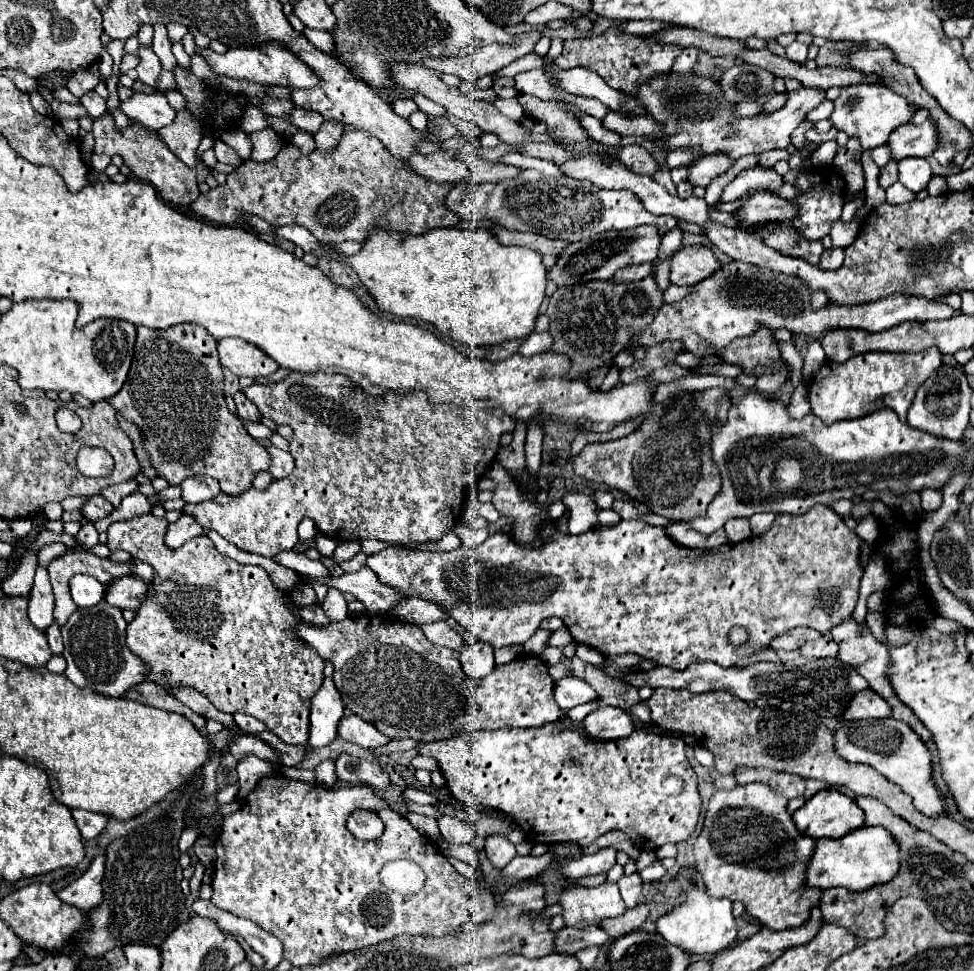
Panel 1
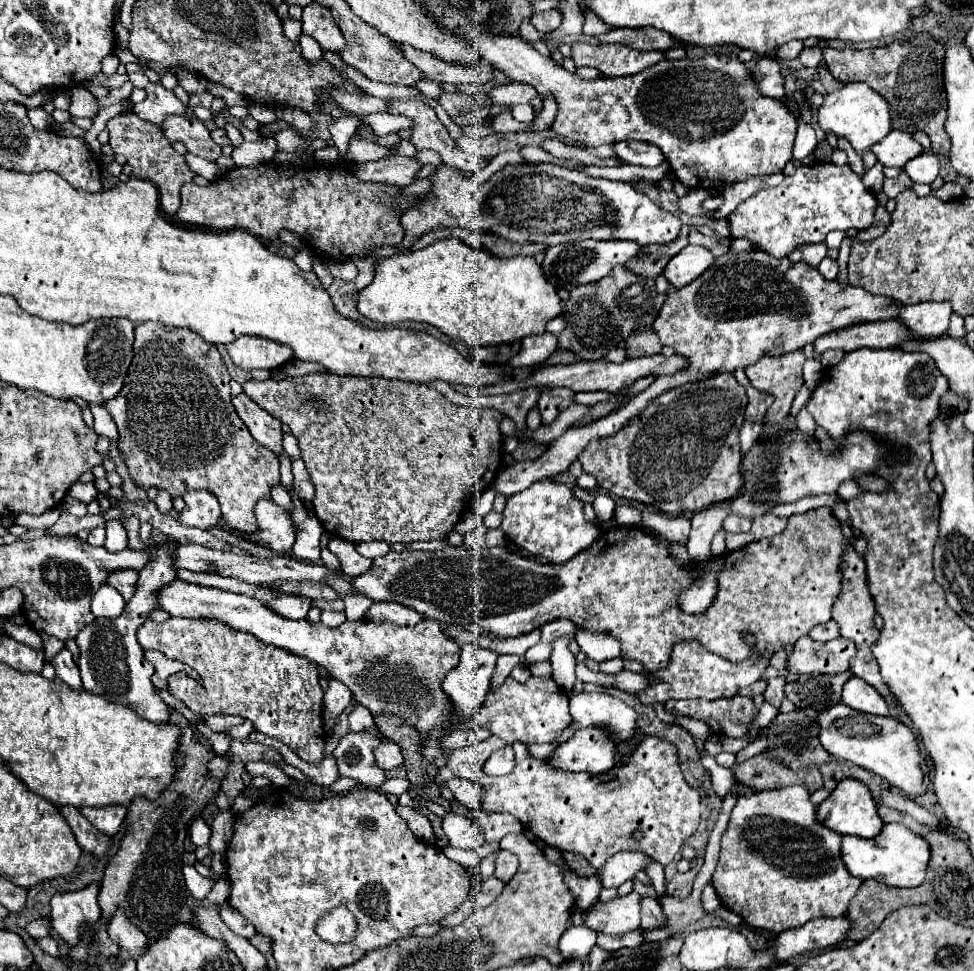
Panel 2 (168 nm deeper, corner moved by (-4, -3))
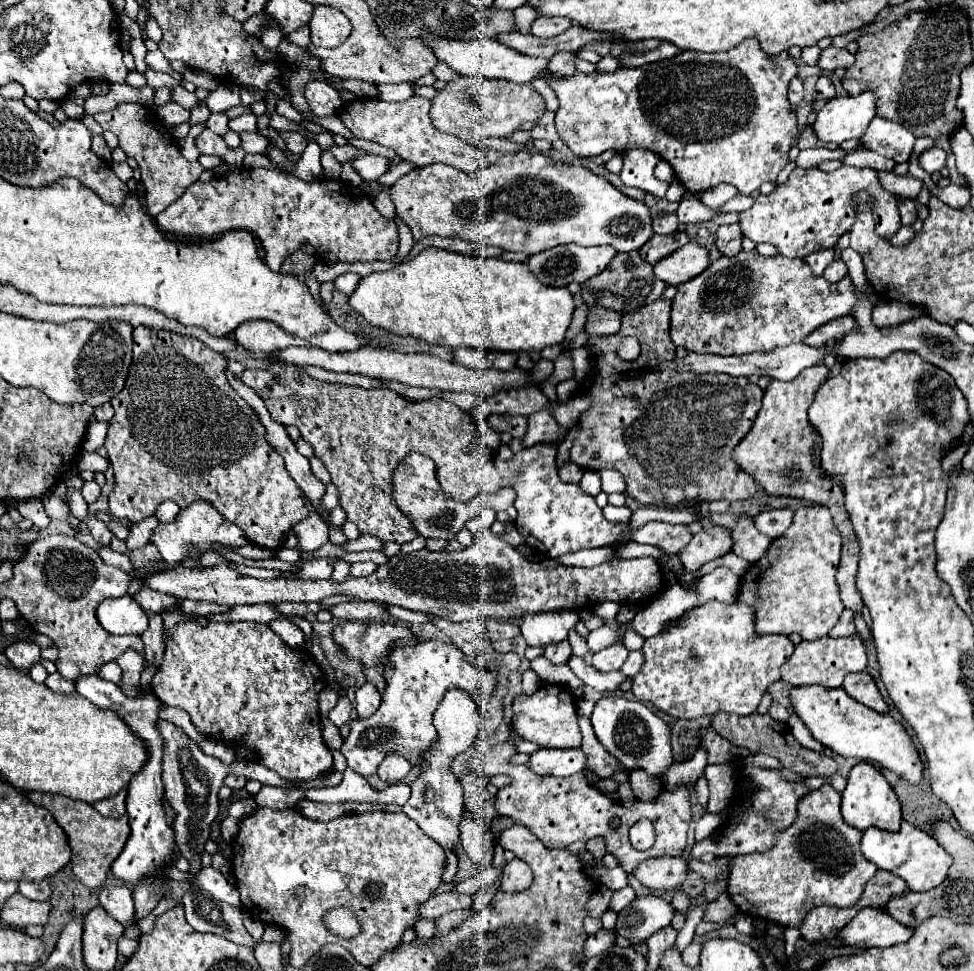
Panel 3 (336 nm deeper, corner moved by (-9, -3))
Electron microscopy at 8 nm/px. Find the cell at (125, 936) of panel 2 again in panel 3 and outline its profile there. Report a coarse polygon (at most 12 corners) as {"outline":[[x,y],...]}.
{"outline":[[105,886],[99,902],[123,928],[137,922],[131,890]]}

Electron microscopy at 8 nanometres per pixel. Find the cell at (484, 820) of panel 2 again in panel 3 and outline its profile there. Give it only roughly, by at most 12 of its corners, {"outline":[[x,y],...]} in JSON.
{"outline":[[445,892],[421,906],[421,918],[469,908],[471,894]]}

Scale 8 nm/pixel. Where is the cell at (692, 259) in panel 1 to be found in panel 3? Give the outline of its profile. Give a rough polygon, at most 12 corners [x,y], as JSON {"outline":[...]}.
{"outline":[[691,240],[653,268],[679,286],[709,266],[707,248]]}

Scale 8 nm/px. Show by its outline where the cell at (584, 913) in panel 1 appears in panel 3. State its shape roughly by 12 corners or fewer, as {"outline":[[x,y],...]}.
{"outline":[[637,896],[617,912],[617,934],[631,944],[669,926],[673,906]]}

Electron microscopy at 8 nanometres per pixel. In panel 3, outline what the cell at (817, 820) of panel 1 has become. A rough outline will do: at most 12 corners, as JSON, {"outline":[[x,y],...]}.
{"outline":[[857,764],[841,794],[845,824],[897,832],[901,804],[883,774]]}

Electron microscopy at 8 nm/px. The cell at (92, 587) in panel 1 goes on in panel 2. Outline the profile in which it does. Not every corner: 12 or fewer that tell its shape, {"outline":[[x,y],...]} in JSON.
{"outline":[[104,584],[92,598],[96,618],[116,618],[126,600]]}

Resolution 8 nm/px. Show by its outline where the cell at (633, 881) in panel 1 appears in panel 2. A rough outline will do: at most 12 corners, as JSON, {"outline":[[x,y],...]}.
{"outline":[[642,898],[642,930],[664,928],[664,912],[654,898]]}

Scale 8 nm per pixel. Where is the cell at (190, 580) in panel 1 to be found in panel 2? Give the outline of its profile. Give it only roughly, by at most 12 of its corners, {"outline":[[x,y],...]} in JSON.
{"outline":[[148,620],[168,688],[324,758],[316,664],[216,620]]}

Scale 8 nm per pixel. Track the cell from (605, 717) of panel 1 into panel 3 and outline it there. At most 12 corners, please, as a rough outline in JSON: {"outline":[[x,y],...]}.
{"outline":[[541,748],[527,766],[537,774],[585,770],[577,748]]}

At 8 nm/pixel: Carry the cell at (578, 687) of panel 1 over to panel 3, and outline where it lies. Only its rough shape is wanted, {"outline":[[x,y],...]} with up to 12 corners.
{"outline":[[599,698],[591,724],[629,770],[673,764],[667,724],[637,700]]}

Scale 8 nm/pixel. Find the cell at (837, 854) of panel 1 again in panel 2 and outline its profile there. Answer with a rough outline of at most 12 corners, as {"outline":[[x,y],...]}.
{"outline":[[886,824],[870,840],[844,836],[846,868],[864,880],[916,888],[928,842]]}

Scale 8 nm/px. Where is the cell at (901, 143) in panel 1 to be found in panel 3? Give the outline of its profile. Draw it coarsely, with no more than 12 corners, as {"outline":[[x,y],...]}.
{"outline":[[875,116],[861,142],[869,150],[907,162],[915,136]]}

